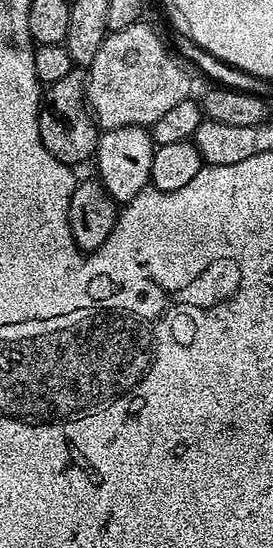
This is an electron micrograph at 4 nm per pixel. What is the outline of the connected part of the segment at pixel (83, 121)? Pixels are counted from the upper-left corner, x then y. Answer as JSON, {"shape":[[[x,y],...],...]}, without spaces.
{"shape":[[[73,67],[66,78],[47,85],[40,102],[40,137],[50,154],[64,164],[78,166],[83,160],[91,161],[96,155],[101,129],[89,107],[86,72],[83,67]]]}

